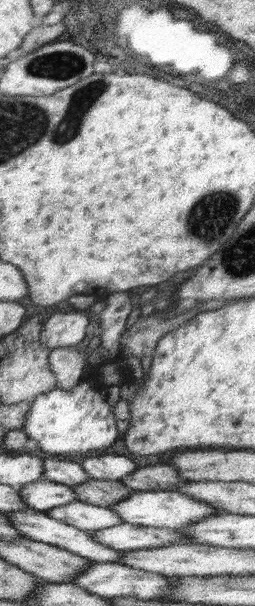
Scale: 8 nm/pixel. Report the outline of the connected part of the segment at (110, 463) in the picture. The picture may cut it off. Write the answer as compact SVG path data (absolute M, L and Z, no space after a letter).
M105 454L87 457L81 463L81 468L94 479L119 480L131 474L138 466L127 456L119 454Z

